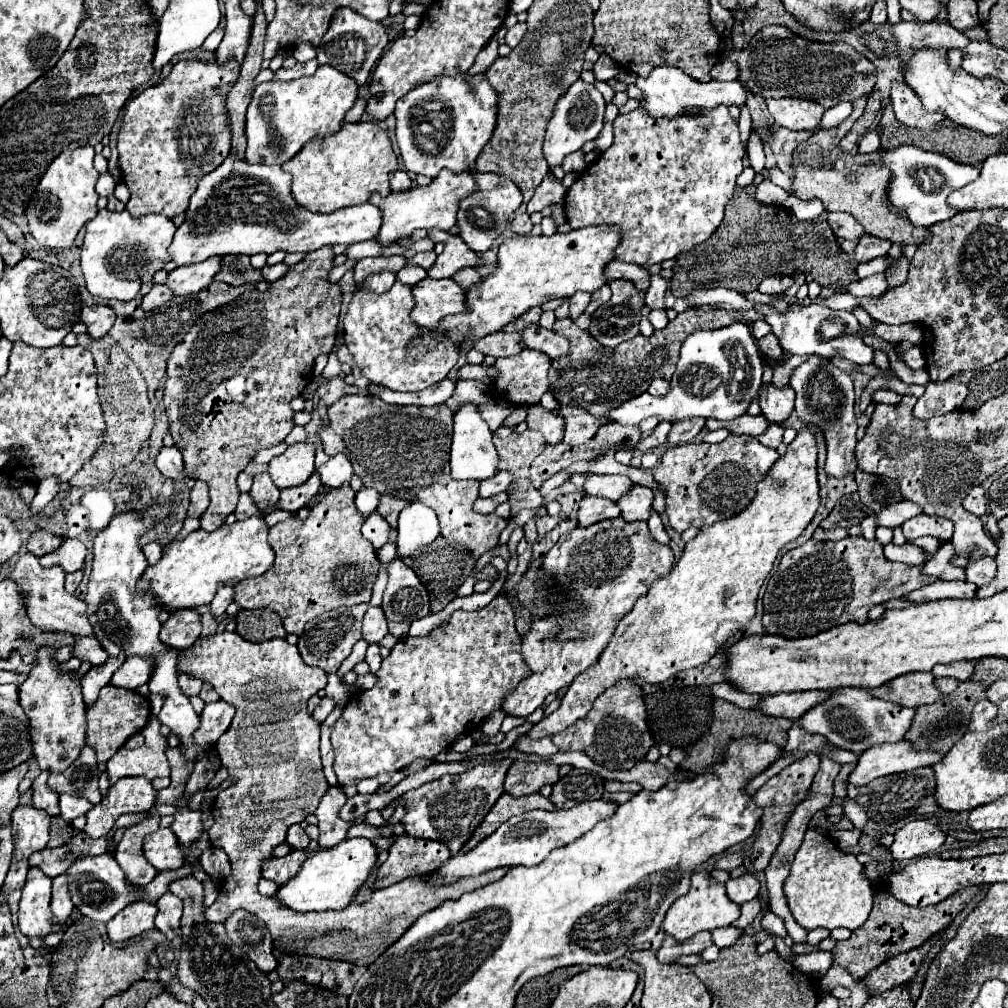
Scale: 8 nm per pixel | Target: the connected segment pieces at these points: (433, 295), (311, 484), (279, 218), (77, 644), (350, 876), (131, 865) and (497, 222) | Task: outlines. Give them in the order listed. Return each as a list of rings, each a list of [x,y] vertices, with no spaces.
[[[430,279],[416,283],[414,287],[416,307],[412,319],[422,327],[436,327],[446,315],[468,313],[464,301],[464,289],[452,279]]]
[[[314,473],[306,483],[298,485],[298,487],[290,487],[290,489],[282,489],[280,493],[280,503],[276,505],[276,509],[284,509],[288,513],[296,513],[300,507],[304,507],[320,489],[320,477],[318,473]]]
[[[232,153],[226,157],[226,161],[208,173],[204,179],[200,179],[196,193],[190,199],[190,207],[186,211],[186,221],[178,227],[174,241],[170,245],[170,255],[178,265],[198,263],[212,255],[256,255],[256,253],[312,253],[324,245],[336,245],[336,243],[358,243],[376,239],[376,233],[382,225],[382,213],[372,203],[354,205],[348,209],[340,209],[340,213],[330,215],[318,215],[310,213],[304,207],[296,205],[292,201],[290,193],[292,175],[286,173],[282,167],[276,167],[276,179],[270,165],[250,165],[244,163],[240,157],[232,157]]]
[[[94,635],[74,637],[74,639],[78,641],[74,641],[72,645],[72,657],[78,657],[80,661],[90,661],[92,665],[102,665],[108,659],[108,653],[100,649],[100,643],[96,641]]]
[[[346,839],[332,849],[318,849],[310,855],[302,871],[280,887],[276,899],[294,911],[340,911],[346,909],[360,887],[368,881],[378,861],[378,849],[370,839]]]
[[[148,817],[144,821],[140,821],[138,825],[132,825],[124,831],[122,841],[118,843],[116,855],[114,859],[118,861],[118,865],[124,869],[126,877],[130,883],[134,885],[148,885],[148,881],[152,881],[156,877],[156,869],[146,861],[144,853],[142,853],[142,839],[156,831],[160,827],[160,819],[158,817]]]
[[[476,173],[474,179],[480,185],[480,191],[474,193],[472,197],[466,197],[460,201],[458,227],[460,227],[460,237],[464,239],[464,243],[472,251],[484,253],[494,245],[496,237],[502,233],[502,223],[504,223],[504,231],[508,229],[512,213],[522,205],[522,191],[516,187],[514,181],[510,181],[504,175]]]

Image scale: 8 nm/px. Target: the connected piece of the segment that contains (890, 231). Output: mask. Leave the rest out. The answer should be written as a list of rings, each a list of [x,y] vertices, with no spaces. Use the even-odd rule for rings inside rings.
[[[860,97],[854,101],[854,111],[844,123],[832,129],[820,129],[816,131],[808,141],[800,143],[794,153],[794,191],[802,199],[820,199],[826,207],[826,211],[846,211],[850,213],[868,233],[864,237],[856,251],[854,251],[854,263],[866,263],[876,257],[884,257],[892,243],[900,245],[920,245],[930,239],[928,229],[918,229],[910,221],[904,221],[902,217],[896,217],[896,213],[888,207],[886,187],[890,181],[890,171],[880,165],[880,155],[848,155],[840,149],[840,139],[851,129],[854,122],[864,113],[868,97]],[[798,159],[804,159],[798,163]],[[888,241],[892,243],[888,243]]]

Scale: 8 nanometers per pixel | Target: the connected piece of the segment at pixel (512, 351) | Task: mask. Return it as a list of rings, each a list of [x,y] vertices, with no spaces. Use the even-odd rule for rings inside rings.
[[[496,331],[488,337],[482,337],[476,343],[476,349],[482,351],[484,355],[494,355],[494,357],[508,357],[508,355],[516,355],[522,349],[526,349],[524,341],[520,341],[518,333],[504,333],[504,331]]]

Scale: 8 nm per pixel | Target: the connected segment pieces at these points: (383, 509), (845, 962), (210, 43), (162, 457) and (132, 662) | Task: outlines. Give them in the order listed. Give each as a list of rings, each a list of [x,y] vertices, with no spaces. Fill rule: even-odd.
[[[382,495],[380,499],[380,505],[378,505],[378,513],[390,523],[390,525],[396,525],[398,521],[398,515],[404,507],[408,507],[410,501],[404,501],[404,499],[398,499],[398,497],[390,497],[390,495]]]
[[[872,885],[874,889],[874,909],[868,917],[868,921],[852,931],[850,939],[846,941],[838,941],[834,953],[834,965],[842,965],[846,967],[852,977],[866,977],[872,969],[876,969],[878,965],[882,965],[884,961],[892,959],[898,953],[910,951],[914,947],[920,947],[922,943],[926,943],[934,933],[946,929],[952,919],[972,901],[974,895],[978,895],[982,887],[964,887],[958,893],[954,893],[952,897],[948,897],[946,901],[938,903],[938,905],[930,905],[930,907],[908,907],[902,901],[896,901],[896,897],[892,897],[884,887]]]
[[[218,27],[212,35],[208,35],[208,39],[204,41],[204,49],[208,49],[208,51],[216,51],[218,49],[218,45],[220,45],[220,41],[222,41],[222,37],[224,37],[224,27]]]
[[[174,445],[172,447],[162,447],[158,457],[156,457],[156,467],[160,469],[162,475],[170,477],[170,479],[176,479],[176,481],[184,481],[184,483],[190,483],[190,479],[184,475],[184,467],[182,467],[182,453],[180,449],[176,449]]]
[[[131,656],[114,673],[110,684],[115,687],[136,690],[141,685],[147,683],[151,677],[153,663],[141,660],[139,656]]]

